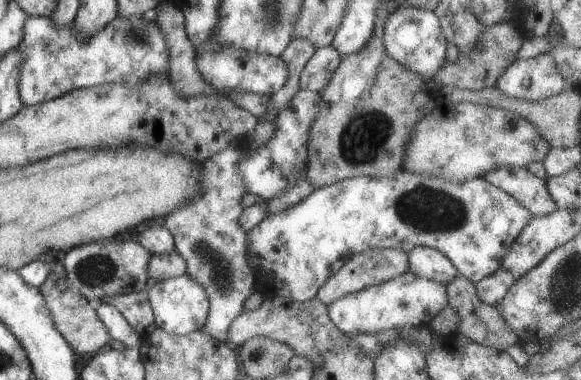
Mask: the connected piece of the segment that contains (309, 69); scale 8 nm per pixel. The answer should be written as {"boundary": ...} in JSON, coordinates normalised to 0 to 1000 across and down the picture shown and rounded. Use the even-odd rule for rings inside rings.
{"boundary":[[[571,118],[546,126],[516,197],[516,237],[556,239],[583,176],[587,147]]]}

